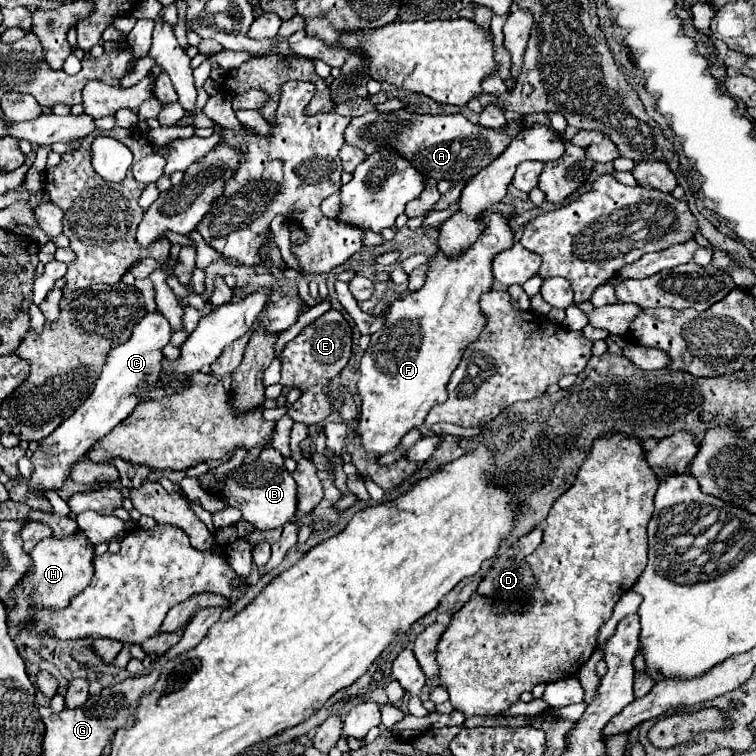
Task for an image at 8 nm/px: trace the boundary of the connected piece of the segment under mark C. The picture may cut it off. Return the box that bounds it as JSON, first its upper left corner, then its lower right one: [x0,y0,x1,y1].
[29,312,171,494]

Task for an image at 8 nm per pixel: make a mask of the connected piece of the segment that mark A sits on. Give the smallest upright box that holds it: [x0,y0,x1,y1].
[345,110,521,182]

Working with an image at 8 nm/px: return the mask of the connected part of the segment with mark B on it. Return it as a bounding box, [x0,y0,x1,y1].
[213,448,297,530]

